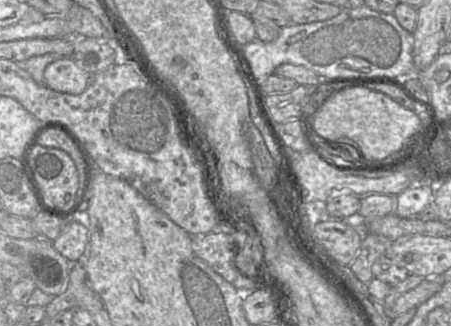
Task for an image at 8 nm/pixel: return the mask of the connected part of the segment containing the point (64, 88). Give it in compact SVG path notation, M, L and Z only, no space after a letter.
M62 57L45 68L43 77L48 88L60 93L79 95L88 87L91 74L72 57Z

